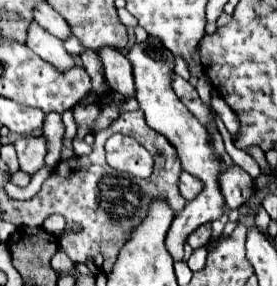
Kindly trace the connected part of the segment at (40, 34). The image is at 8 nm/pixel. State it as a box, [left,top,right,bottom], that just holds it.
[27,23,75,71]

